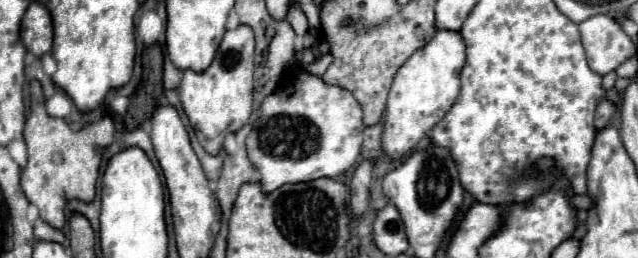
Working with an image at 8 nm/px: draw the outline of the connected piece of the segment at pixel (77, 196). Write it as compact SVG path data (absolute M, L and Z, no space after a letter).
M31 84L31 112L25 122L25 144L29 162L21 170L21 186L31 204L39 208L41 220L49 226L61 230L65 224L65 202L67 200L83 200L93 202L95 198L95 184L99 176L101 154L99 150L107 148L113 142L113 122L109 116L101 118L95 124L83 126L81 130L71 130L63 118L51 118L43 106L43 92L41 84Z

